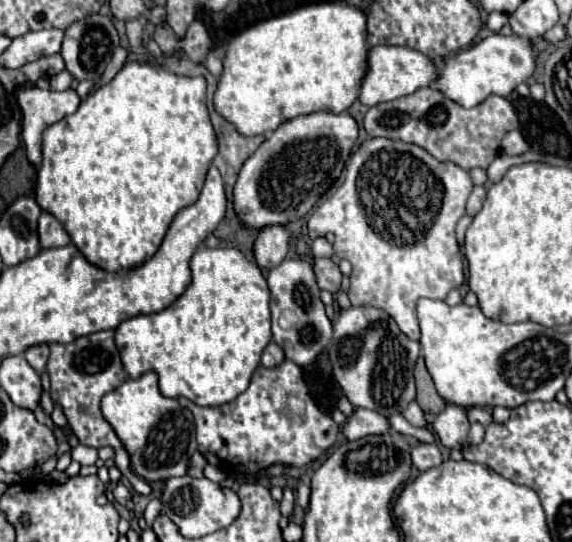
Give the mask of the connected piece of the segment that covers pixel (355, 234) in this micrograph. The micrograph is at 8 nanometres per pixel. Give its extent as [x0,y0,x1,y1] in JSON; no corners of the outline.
[307,139,473,339]

